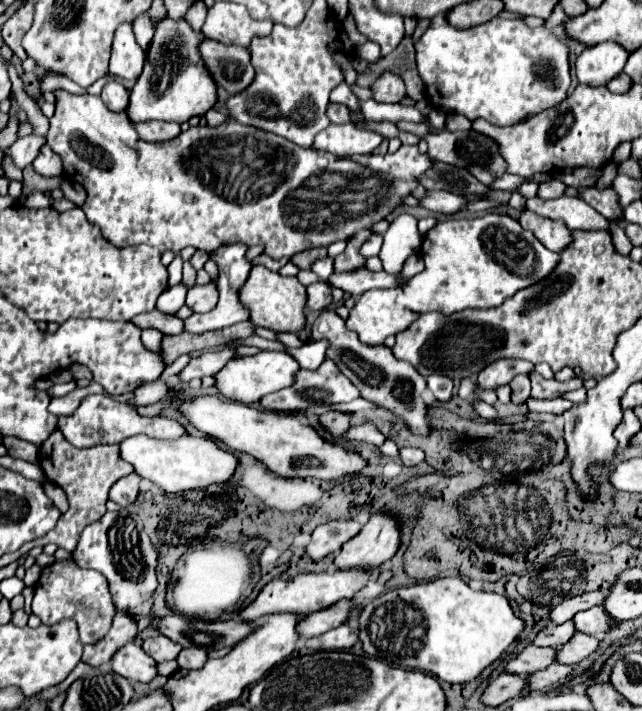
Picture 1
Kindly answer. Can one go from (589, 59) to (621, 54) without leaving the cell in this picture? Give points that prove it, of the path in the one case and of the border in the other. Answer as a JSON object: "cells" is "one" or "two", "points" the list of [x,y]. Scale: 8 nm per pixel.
{"cells":"one","points":[[605,49]]}

